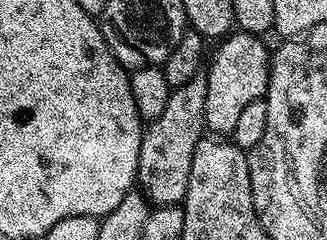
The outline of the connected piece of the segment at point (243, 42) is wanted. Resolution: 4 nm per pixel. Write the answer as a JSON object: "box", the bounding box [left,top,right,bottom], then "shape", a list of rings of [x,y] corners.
{"box":[205,32,272,136],"shape":[[[232,32],[218,43],[215,55],[210,55],[205,70],[207,91],[205,92],[205,127],[212,135],[229,136],[237,128],[237,120],[245,104],[263,98],[269,84],[269,68],[272,51],[257,34]]]}

